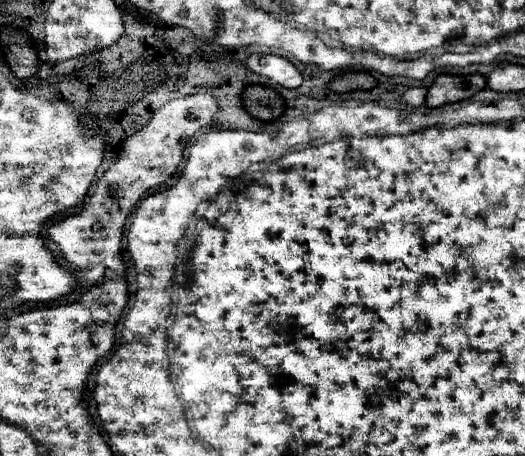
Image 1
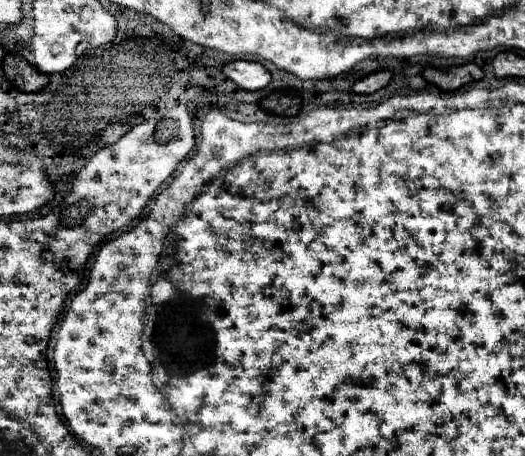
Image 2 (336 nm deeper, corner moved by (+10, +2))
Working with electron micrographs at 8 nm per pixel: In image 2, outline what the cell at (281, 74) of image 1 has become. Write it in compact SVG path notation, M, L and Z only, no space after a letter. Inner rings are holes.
M236 60L224 66L224 74L244 90L262 90L270 84L270 72L260 62Z

